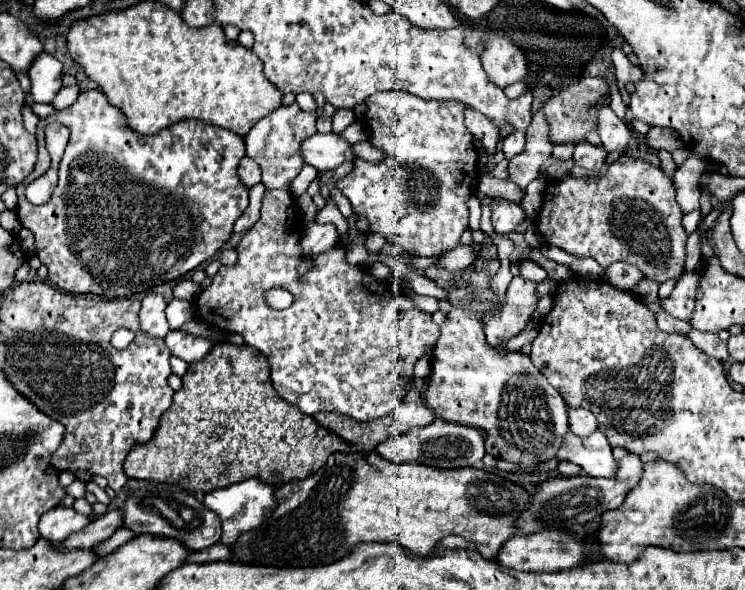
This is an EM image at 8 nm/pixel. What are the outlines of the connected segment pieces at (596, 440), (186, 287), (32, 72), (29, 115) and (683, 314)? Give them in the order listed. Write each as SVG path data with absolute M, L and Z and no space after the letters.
M595 431L589 439L577 439L577 435L569 433L561 451L557 451L557 459L579 465L591 477L613 479L617 475L613 449L601 431Z
M181 279L181 281L175 285L175 289L173 289L173 295L175 295L177 299L193 301L193 299L197 297L199 289L201 289L201 285L199 285L199 283L195 283L195 281L191 281L191 279Z
M47 53L37 57L27 75L31 79L31 95L37 103L51 103L63 87L63 63Z
M23 107L23 123L25 123L25 129L29 133L35 133L37 131L37 123L39 123L39 117L31 111L31 107Z
M685 271L685 275L677 281L671 295L663 301L663 309L675 319L689 321L695 311L695 299L699 289L701 275L697 271Z

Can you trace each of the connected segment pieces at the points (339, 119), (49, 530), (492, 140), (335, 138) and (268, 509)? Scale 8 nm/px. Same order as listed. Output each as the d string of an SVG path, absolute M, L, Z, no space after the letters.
M339 109L339 111L335 111L335 115L333 115L333 131L339 133L339 131L343 131L347 125L351 125L353 121L355 121L355 113L353 113L351 109Z
M55 507L41 517L39 531L43 539L49 539L51 543L61 543L69 535L85 529L89 521L91 519L87 515L77 513L73 507Z
M465 109L465 125L467 129L473 133L473 137L487 149L487 151L495 151L497 147L497 127L493 127L483 115L477 115L477 111L473 109Z
M315 133L311 137L307 137L301 147L299 153L303 157L303 161L307 165L313 165L317 171L325 171L325 169L335 169L339 167L343 161L353 159L353 151L351 145L347 141L343 141L339 135L335 133Z
M245 479L245 481L233 483L231 487L223 487L207 493L203 503L221 517L221 523L223 523L221 543L233 545L243 533L259 527L263 521L267 521L273 515L273 509L277 507L277 497L275 497L275 489L263 483L261 479Z

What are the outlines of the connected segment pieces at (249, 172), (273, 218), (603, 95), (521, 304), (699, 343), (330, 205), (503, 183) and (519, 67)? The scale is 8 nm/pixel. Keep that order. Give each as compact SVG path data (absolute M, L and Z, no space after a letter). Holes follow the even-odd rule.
M243 157L239 163L239 177L247 187L253 187L257 183L261 183L261 169L257 167L257 163L251 157Z
M285 187L285 191L267 191L265 193L265 199L263 199L263 207L261 207L261 217L259 221L245 233L245 237L237 243L237 253L239 253L239 261L235 265L229 265L229 267L221 267L217 271L217 275L213 277L213 283L209 287L205 287L201 291L201 295L197 297L195 301L195 307L197 307L197 315L199 319L203 321L211 321L215 327L219 329L225 329L225 331L233 331L233 333L241 333L245 337L245 343L247 345L253 345L255 349L259 349L261 353L267 355L269 359L269 365L271 365L271 381L273 381L273 387L275 391L291 405L299 407L305 415L313 415L313 413L319 413L319 411L335 411L335 413L341 413L341 415L349 415L351 419L355 421L371 421L371 419L379 419L379 417L385 417L389 411L393 411L395 407L401 405L403 397L405 397L405 391L403 391L403 383L407 379L411 379L411 373L413 373L413 365L419 357L425 355L427 349L433 349L435 343L439 341L439 325L431 319L429 313L417 309L411 301L405 299L403 291L401 289L395 289L391 287L389 283L383 283L383 281L377 281L367 269L363 271L359 265L347 265L345 263L345 251L341 247L333 247L317 257L311 257L313 259L313 269L307 273L307 275L297 275L297 263L301 261L301 247L299 247L299 237L301 237L301 231L303 231L303 221L301 221L301 215L297 213L297 205L295 205L295 197L289 193L289 187ZM271 287L285 287L293 293L295 301L289 309L283 309L283 311L275 311L271 307L265 305L265 299L263 299L263 293Z
M585 77L579 83L573 83L559 93L555 93L547 103L543 105L543 113L549 125L549 139L553 145L565 145L565 143L581 143L585 141L587 133L597 133L597 117L599 109L609 105L609 89L603 77Z
M513 277L507 289L507 301L501 311L485 313L485 335L487 343L499 347L515 337L531 319L535 311L535 283L525 281L523 277Z
M693 329L693 335L689 335L689 339L695 343L695 347L699 347L701 351L705 351L709 357L719 359L721 363L729 361L729 351L727 351L727 343L723 343L715 333L701 333Z
M327 201L327 205L317 213L315 223L333 223L337 227L339 235L345 235L349 231L347 221L343 219L343 215L339 213L339 209L337 209L337 205L333 201Z
M503 159L501 163L495 165L495 171L491 175L481 175L477 183L479 195L489 195L489 197L503 197L507 201L519 203L523 197L523 191L511 183L507 173L507 161Z
M485 33L483 43L485 55L481 55L481 63L487 77L493 83L505 89L507 85L523 81L527 77L529 73L527 57L507 37L501 37L497 33Z

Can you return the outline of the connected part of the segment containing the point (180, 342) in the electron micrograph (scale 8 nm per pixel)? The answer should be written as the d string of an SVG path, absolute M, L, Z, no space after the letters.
M169 331L165 337L165 343L173 355L181 357L187 363L203 359L211 349L211 341L195 337L187 331Z

